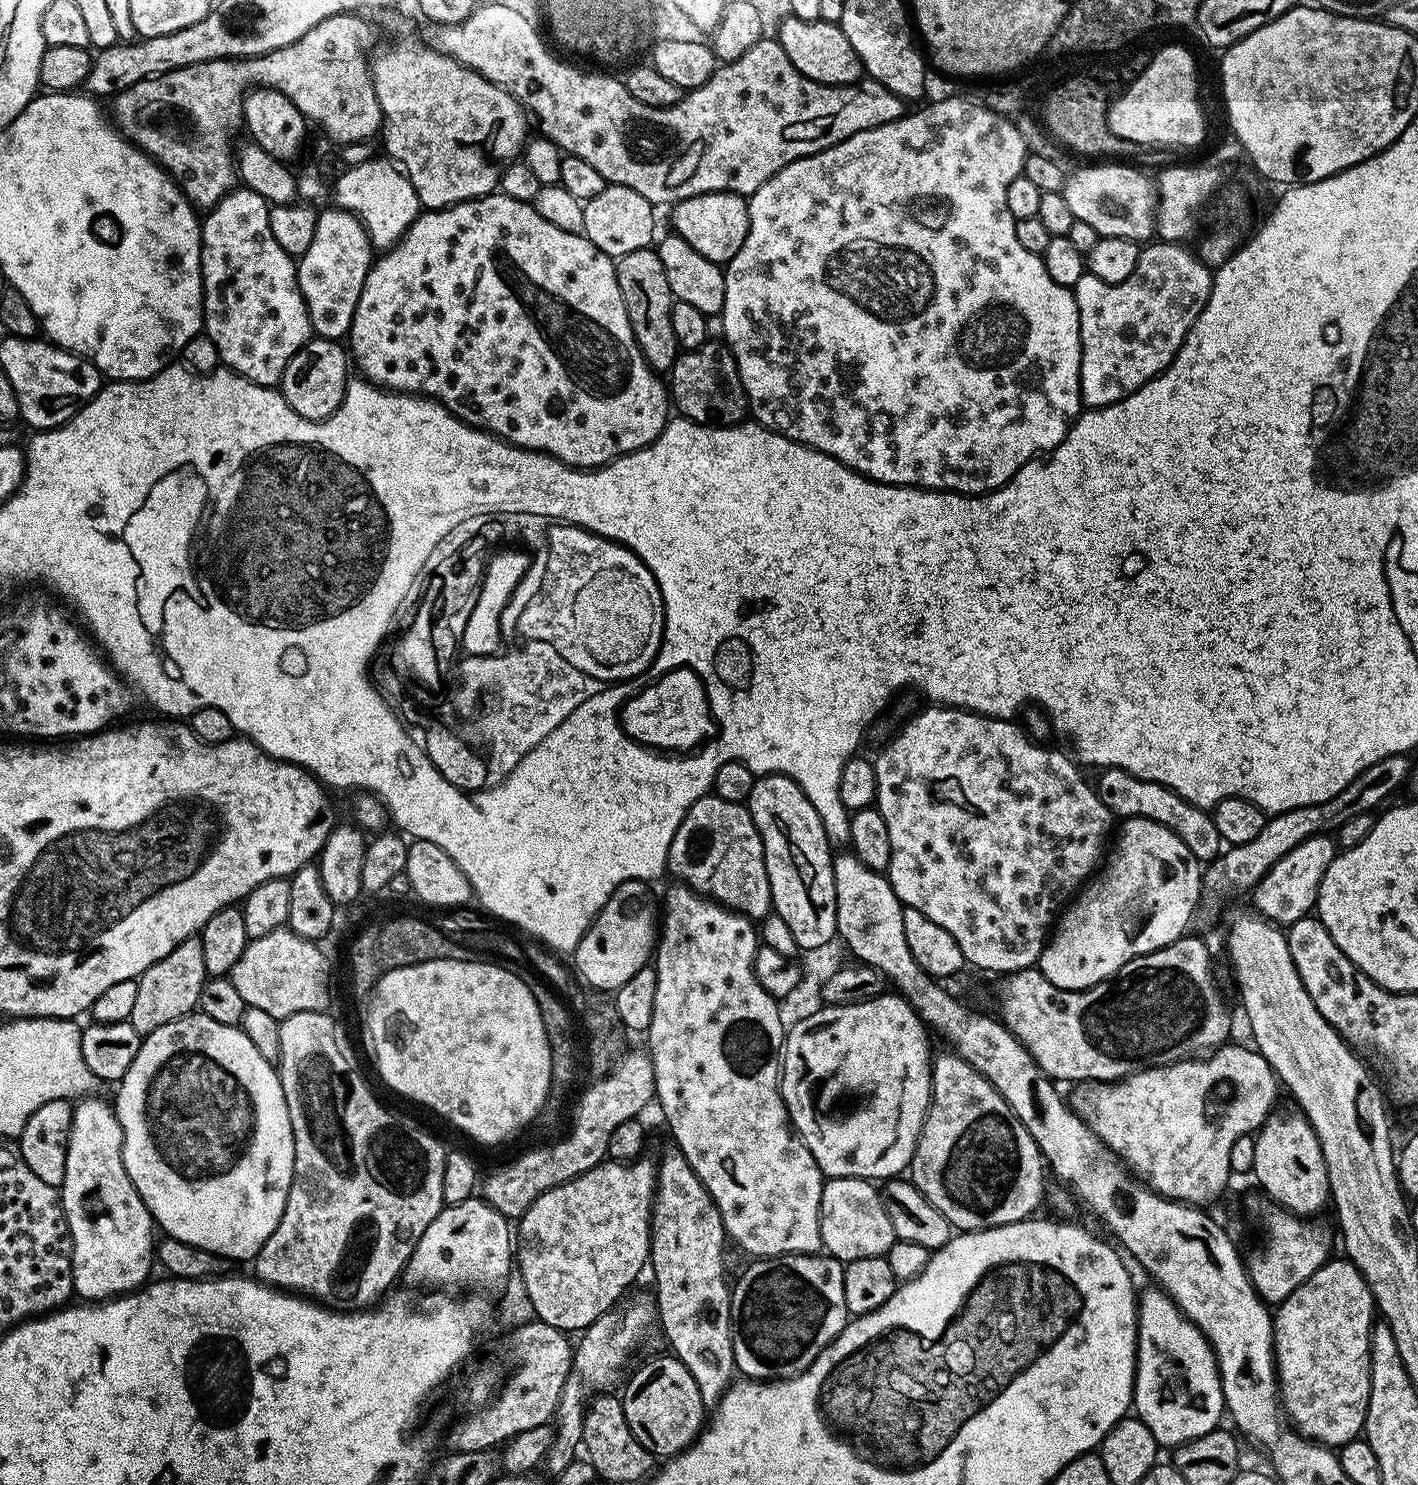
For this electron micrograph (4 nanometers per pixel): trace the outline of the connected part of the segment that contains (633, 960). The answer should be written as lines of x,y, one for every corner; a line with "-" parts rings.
627,880
614,890
614,894
604,903
600,915
592,921
592,927
584,934
574,953
575,971
585,984
601,990
621,988
631,976
638,974
653,959
658,939
658,908
652,905
652,892
643,880

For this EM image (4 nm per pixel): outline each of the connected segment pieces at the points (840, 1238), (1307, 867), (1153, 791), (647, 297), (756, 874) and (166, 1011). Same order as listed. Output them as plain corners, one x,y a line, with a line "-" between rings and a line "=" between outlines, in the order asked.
853,1176
825,1179
820,1199
820,1243
827,1255
841,1262
887,1256
896,1240
881,1189
873,1181
=
1331,835
1306,838
1306,842
1294,846
1286,855
1278,858
1278,862
1274,862
1274,866
1270,866
1268,873
1257,882
1250,893
1251,907
1277,926
1291,926
1298,922
1315,909
1322,878
1337,855
1338,845
=
1104,768
1101,776
1094,780
1094,787
1101,804
1105,804
1113,817
1128,819
1150,819
1161,826
1166,826
1189,848
1191,859
1199,862
1211,862
1220,855
1222,841
1215,829
1213,817
1205,809
1196,808
1181,798
1177,792
1166,786
1149,780
1139,780
1121,768
=
652,246
642,250
630,250
630,254
619,257
615,261
615,266
618,290
622,290
622,302
626,302
626,314
630,318
630,326
634,330
634,338
638,342
646,362
652,367
653,372
657,374
667,373
682,349
679,342
674,338
674,329
670,322
670,310
674,303
674,297
670,290
670,281
666,278
666,266
662,266
660,253
=
715,794
703,796
701,800
694,802
686,818
682,818
674,834
674,842
670,842
667,871
673,872
677,881
687,884
700,895
747,916
753,922
763,921
773,911
762,838
744,804
726,802
726,798
718,798
=
193,938
174,946
166,958
154,962
138,977
138,995
134,998
134,1010
130,1010
128,1023
134,1030
147,1034
166,1026
166,1022
181,1020
184,1016
195,1013
200,1003
202,986
209,979
206,970
206,957
202,954
202,941

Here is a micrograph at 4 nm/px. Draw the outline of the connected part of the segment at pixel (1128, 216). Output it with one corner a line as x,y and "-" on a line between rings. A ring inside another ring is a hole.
1096,162
1093,168
1067,173
1063,193
1076,220
1094,226
1097,237
1117,236
1144,242
1156,227
1156,186
1153,177
1131,168
1128,162

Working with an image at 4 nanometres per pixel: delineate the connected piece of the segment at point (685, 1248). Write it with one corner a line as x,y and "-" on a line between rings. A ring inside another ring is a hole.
669,1146
664,1152
664,1160
668,1165
662,1162
656,1164
656,1196
652,1199
650,1272
652,1268
652,1280
656,1283
655,1315
658,1317
658,1328
660,1326
664,1331
672,1347
669,1348
671,1355
677,1356
682,1366
690,1370
694,1382
698,1382
705,1409
712,1410
733,1383
737,1371
732,1345
732,1288
724,1281
726,1233
718,1206
680,1149

